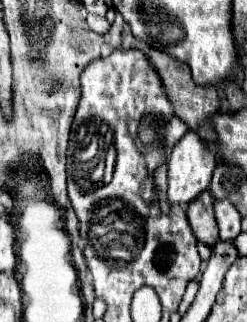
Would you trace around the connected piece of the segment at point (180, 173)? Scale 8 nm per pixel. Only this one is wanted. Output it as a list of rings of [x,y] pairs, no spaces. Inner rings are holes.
[[[188,131],[168,155],[168,203],[188,205],[196,199],[208,189],[214,167],[214,155],[196,133]]]

